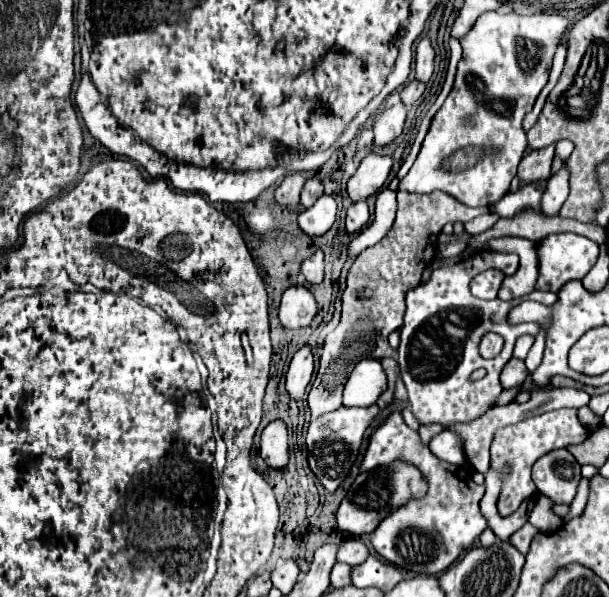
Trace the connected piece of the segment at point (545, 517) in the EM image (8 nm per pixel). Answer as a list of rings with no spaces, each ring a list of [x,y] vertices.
[[[546,496],[536,498],[536,506],[528,518],[532,526],[538,528],[538,532],[556,532],[562,526],[562,518],[558,518],[552,512],[552,502]]]

